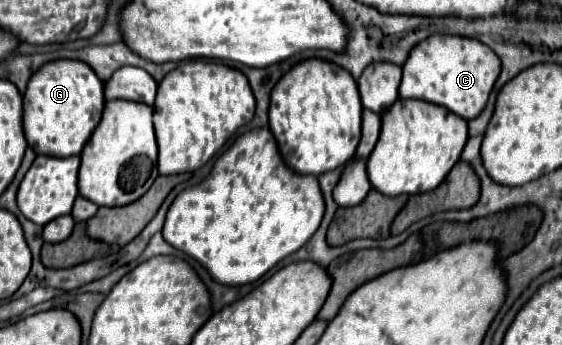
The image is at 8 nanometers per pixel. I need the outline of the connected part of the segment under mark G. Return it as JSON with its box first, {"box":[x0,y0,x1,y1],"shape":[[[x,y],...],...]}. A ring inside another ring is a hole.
{"box":[23,59,105,157],"shape":[[[57,59],[45,63],[27,85],[23,95],[23,129],[29,147],[41,155],[53,157],[71,157],[79,155],[93,129],[101,121],[101,113],[105,107],[103,83],[87,67],[87,63],[79,63],[73,59]]]}

